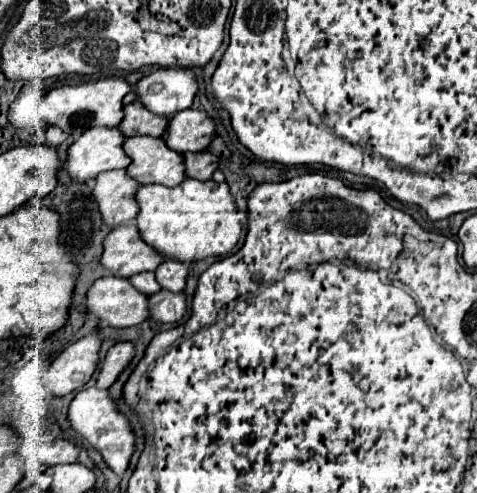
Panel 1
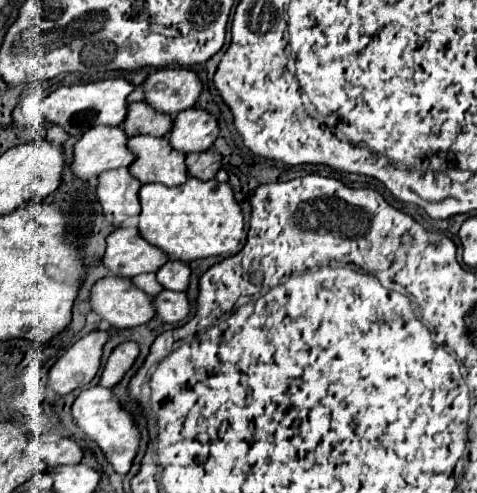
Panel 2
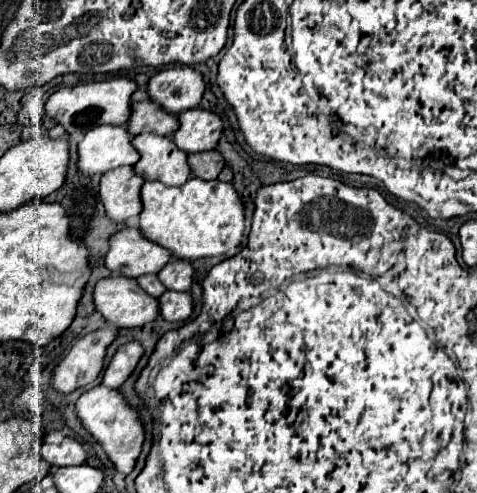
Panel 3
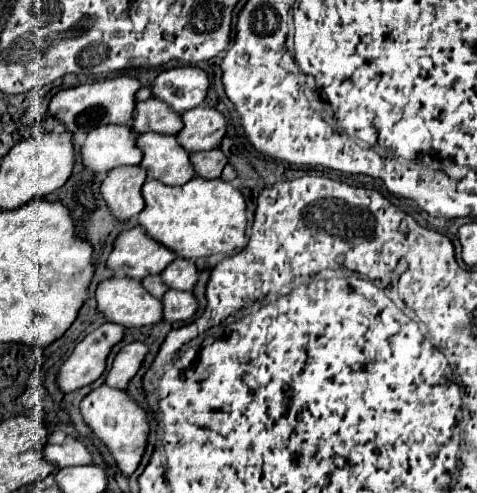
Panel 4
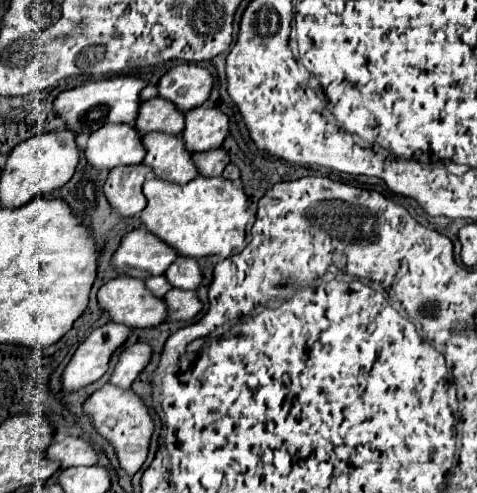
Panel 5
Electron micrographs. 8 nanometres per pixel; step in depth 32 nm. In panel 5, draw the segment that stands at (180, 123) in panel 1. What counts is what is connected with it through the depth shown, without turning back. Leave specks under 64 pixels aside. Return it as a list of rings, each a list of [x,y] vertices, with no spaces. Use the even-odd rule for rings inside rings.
[[[198,106],[186,112],[186,128],[182,138],[190,152],[202,152],[220,148],[228,136],[230,122],[228,116],[214,106]]]

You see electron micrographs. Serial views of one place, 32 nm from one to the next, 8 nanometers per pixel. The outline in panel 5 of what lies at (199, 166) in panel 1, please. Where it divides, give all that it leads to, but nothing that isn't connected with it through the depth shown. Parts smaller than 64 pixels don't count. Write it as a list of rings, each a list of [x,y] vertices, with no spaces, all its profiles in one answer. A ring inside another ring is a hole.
[[[222,148],[196,152],[192,158],[202,176],[222,176],[224,168],[230,164],[230,158]]]

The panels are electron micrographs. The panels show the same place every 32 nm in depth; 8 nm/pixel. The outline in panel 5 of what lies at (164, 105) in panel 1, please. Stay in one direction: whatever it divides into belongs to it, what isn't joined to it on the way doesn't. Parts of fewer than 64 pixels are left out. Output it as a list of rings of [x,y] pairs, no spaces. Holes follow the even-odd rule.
[[[180,64],[162,76],[158,82],[158,92],[162,98],[174,102],[180,112],[188,112],[202,106],[210,98],[212,86],[214,76],[206,68],[196,64]]]

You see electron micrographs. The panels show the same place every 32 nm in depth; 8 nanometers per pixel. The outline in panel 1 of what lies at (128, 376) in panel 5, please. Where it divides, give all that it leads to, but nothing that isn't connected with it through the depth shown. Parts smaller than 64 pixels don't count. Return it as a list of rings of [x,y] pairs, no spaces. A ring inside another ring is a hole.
[[[132,342],[114,344],[106,354],[106,360],[104,360],[102,370],[98,374],[98,380],[96,380],[96,386],[98,388],[110,388],[118,380],[118,376],[124,372],[124,368],[128,368],[128,364],[134,358],[134,352],[136,350],[134,350]]]

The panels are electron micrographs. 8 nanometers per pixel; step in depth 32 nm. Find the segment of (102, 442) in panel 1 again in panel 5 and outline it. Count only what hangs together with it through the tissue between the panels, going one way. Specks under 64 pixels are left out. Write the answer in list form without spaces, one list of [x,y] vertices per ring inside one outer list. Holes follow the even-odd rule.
[[[106,384],[88,398],[88,402],[84,404],[84,412],[92,418],[100,436],[104,436],[114,446],[120,466],[130,476],[134,476],[148,458],[148,448],[150,448],[152,434],[154,434],[154,420],[144,400],[134,390],[124,390],[124,388]]]

